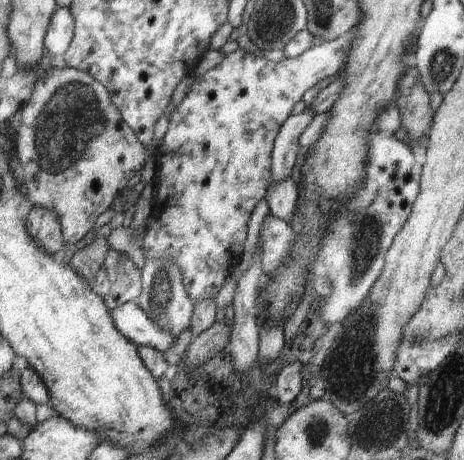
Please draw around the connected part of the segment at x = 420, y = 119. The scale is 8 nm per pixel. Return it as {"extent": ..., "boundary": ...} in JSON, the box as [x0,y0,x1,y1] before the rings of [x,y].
{"extent":[395,66,435,146],"boundary":[[[410,66],[400,79],[395,99],[402,114],[402,128],[407,132],[410,144],[426,146],[428,143],[435,116],[431,101],[430,94],[420,79],[420,71]]]}

